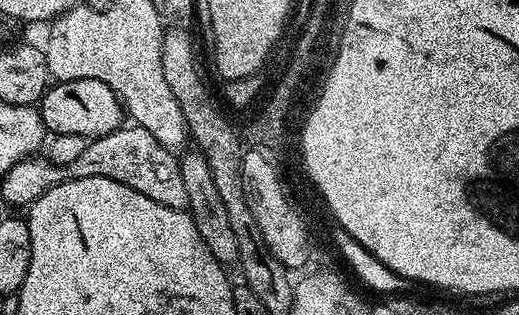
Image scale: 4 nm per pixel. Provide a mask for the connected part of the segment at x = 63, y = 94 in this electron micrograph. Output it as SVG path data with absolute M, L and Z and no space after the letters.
M74 78L51 84L41 99L40 112L44 127L51 134L84 135L87 139L93 139L108 135L124 124L124 110L118 96L100 79Z

